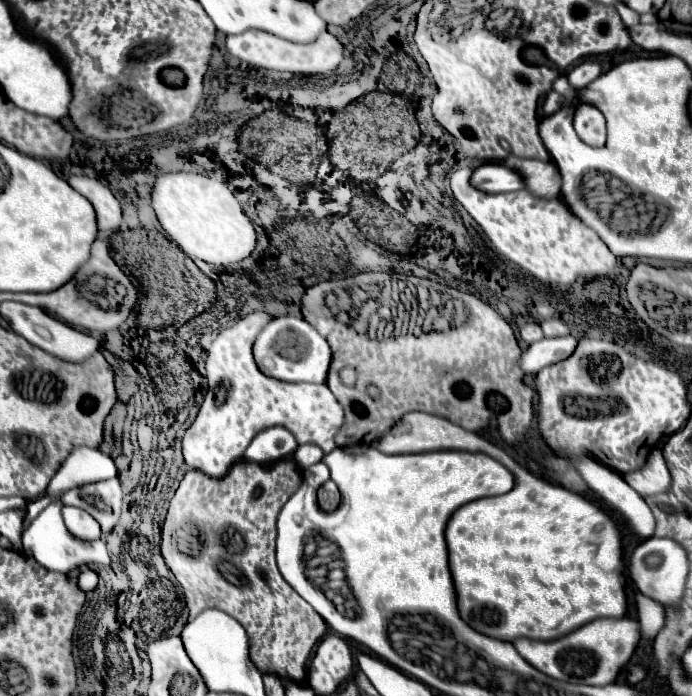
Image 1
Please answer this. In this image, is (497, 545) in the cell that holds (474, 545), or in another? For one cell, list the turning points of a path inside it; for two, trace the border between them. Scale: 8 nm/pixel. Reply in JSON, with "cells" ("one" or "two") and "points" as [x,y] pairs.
{"cells":"one","points":[[485,546]]}

